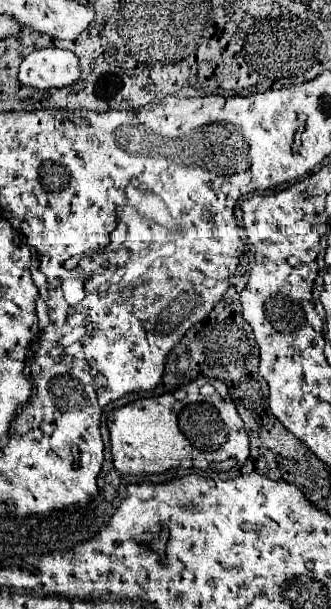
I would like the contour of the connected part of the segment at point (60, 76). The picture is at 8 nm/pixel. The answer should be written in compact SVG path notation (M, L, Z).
M42 48L28 54L18 72L18 82L22 86L32 86L40 90L66 88L80 78L78 56L62 48Z

